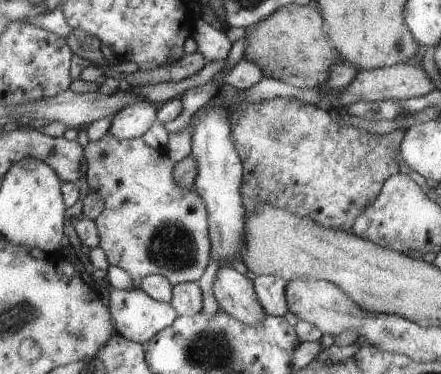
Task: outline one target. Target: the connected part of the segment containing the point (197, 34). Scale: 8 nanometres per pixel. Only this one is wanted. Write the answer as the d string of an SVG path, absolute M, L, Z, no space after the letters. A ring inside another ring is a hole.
M197 18L193 30L192 37L198 44L197 52L205 57L207 63L224 61L229 57L233 43L226 35L227 29L215 29L203 19Z

